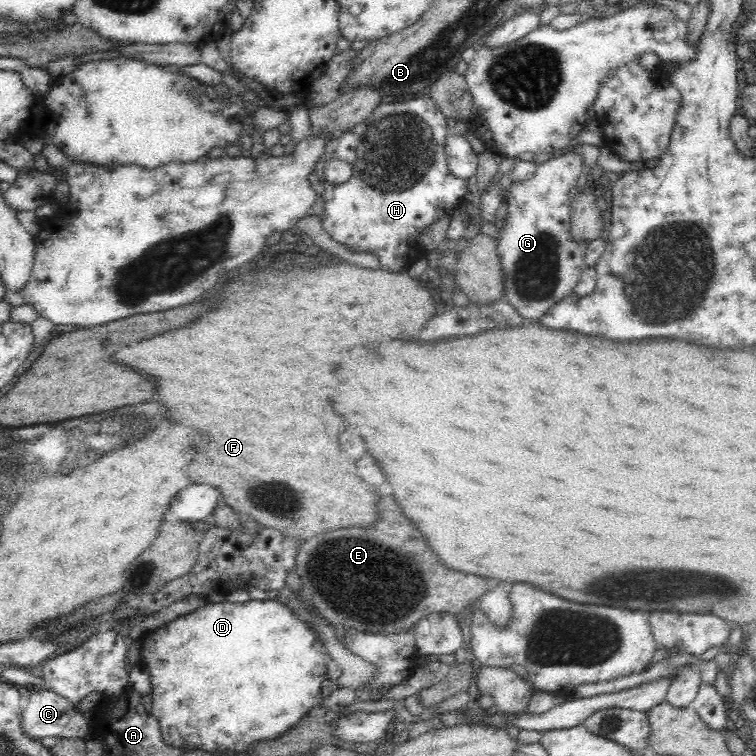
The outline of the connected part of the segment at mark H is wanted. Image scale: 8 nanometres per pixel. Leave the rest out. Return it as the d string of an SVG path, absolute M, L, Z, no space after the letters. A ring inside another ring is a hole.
M424 96L422 98L414 98L408 102L397 102L390 104L378 105L373 111L372 114L356 126L353 126L350 130L344 131L338 138L328 142L324 146L322 156L318 158L318 162L314 168L314 172L318 174L319 179L325 188L325 204L322 214L320 214L323 229L330 234L336 242L344 244L344 246L350 249L352 252L372 252L380 259L381 268L390 272L400 272L406 273L412 264L414 264L421 256L425 255L427 251L422 248L418 242L416 242L416 236L428 228L434 220L442 218L449 210L453 210L456 206L462 204L464 194L468 192L468 183L467 179L456 178L454 174L450 172L449 166L447 165L447 156L445 151L445 140L446 137L453 133L452 129L446 124L446 117L438 110L438 107L435 105L435 102L430 96ZM330 158L339 158L348 162L352 166L352 174L348 181L334 185L327 181L324 177L324 166L327 160Z

